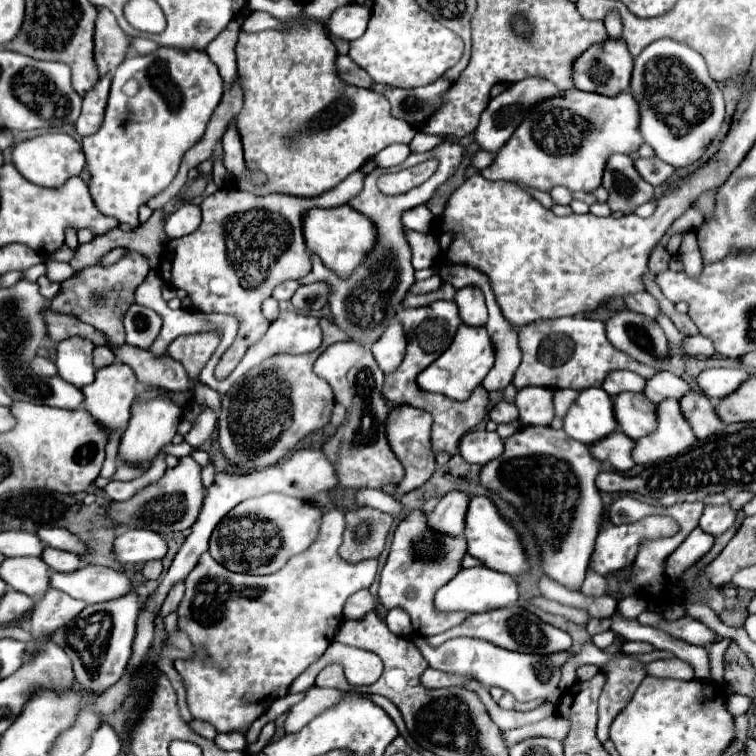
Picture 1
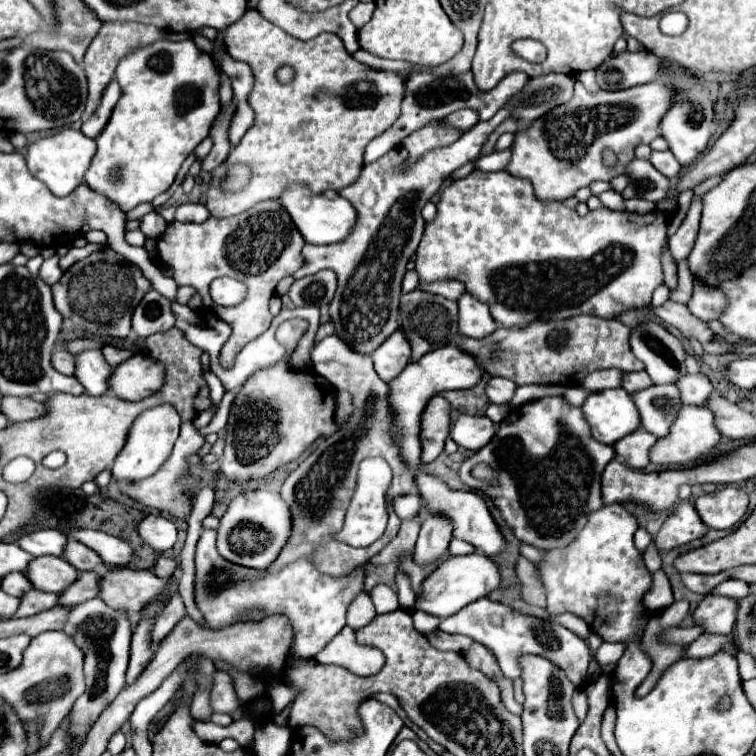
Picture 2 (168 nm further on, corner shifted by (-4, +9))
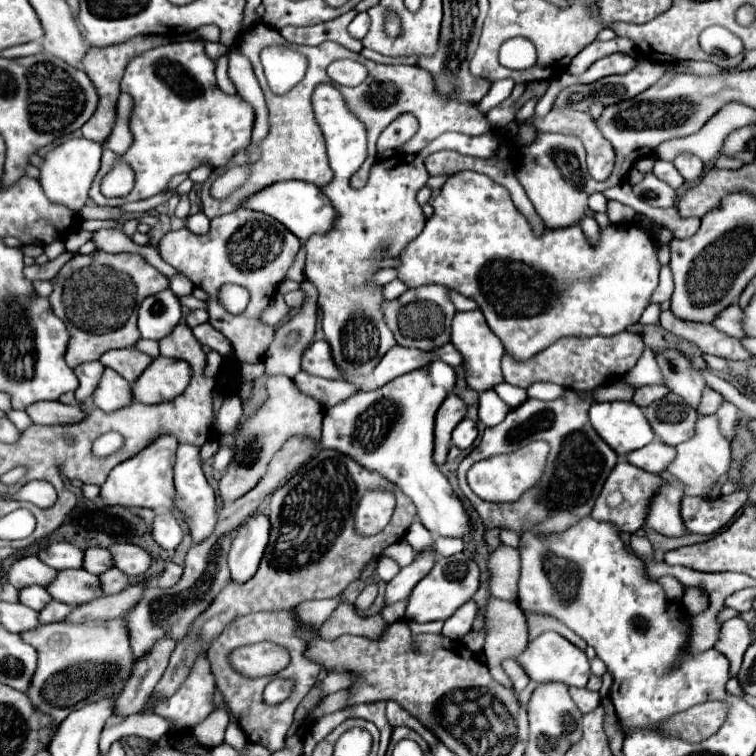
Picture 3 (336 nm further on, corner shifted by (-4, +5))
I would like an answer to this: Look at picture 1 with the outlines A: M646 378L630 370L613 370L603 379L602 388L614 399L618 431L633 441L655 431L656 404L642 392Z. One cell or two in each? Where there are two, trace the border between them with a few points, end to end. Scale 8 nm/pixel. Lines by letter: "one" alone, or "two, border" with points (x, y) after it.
A: two, border (641, 392), (625, 390), (612, 397)

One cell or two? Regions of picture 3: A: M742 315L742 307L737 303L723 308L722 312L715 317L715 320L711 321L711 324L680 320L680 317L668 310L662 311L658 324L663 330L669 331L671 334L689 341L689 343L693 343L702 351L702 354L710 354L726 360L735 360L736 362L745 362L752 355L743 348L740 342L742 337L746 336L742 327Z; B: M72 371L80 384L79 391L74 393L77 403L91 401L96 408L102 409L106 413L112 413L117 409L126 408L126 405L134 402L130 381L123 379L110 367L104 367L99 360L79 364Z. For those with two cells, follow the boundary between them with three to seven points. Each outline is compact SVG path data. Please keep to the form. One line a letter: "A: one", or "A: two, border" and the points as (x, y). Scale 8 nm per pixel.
A: two, border (710, 324), (722, 332), (740, 339)
B: two, border (104, 367), (93, 389), (91, 400)

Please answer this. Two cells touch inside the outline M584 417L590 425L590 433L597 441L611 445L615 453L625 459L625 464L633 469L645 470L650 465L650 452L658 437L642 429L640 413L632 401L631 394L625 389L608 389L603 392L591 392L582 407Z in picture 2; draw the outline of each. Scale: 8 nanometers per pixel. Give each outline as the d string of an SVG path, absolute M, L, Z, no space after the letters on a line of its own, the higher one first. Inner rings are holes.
M608 389L603 392L591 392L582 407L584 417L590 425L590 433L597 441L613 446L616 441L623 440L623 437L631 436L631 433L638 432L642 428L640 413L632 401L631 394L625 389Z
M640 428L631 436L623 437L613 445L615 453L625 459L625 464L633 469L645 470L650 465L650 452L658 437Z

